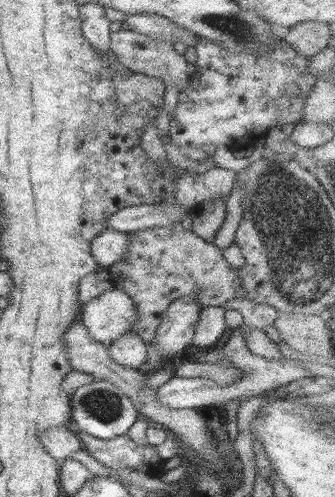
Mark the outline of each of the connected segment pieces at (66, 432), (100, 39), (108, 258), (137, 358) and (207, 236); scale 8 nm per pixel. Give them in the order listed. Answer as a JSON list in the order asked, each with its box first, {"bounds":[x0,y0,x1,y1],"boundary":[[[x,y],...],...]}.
[{"bounds":[37,426,84,463],"boundary":[[[66,426],[44,429],[44,432],[38,431],[37,438],[50,457],[60,463],[72,458],[76,451],[84,449],[83,443],[72,428]]]},{"bounds":[79,2,111,56],"boundary":[[[89,2],[79,6],[82,15],[81,32],[86,41],[98,52],[98,56],[108,54],[111,45],[111,21],[104,16],[105,11],[98,3]]]},{"bounds":[91,228,129,268],"boundary":[[[112,228],[105,229],[91,243],[92,256],[102,268],[108,268],[114,263],[125,262],[128,257],[129,234],[117,231]]]},{"bounds":[106,333,148,369],"boundary":[[[126,333],[111,343],[106,351],[110,357],[124,367],[131,369],[146,369],[146,350],[148,344],[142,341],[138,333]]]},{"bounds":[192,197,227,243],"boundary":[[[222,197],[204,200],[199,203],[200,212],[192,218],[192,231],[206,242],[212,243],[216,239],[218,229],[226,220],[227,208]]]}]

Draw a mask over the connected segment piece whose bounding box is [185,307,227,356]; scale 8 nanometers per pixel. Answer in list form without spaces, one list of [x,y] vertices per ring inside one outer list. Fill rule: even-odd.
[[[203,307],[200,311],[200,319],[196,323],[196,330],[192,343],[186,348],[185,356],[194,352],[215,347],[215,343],[226,330],[224,322],[225,309],[222,307]]]

